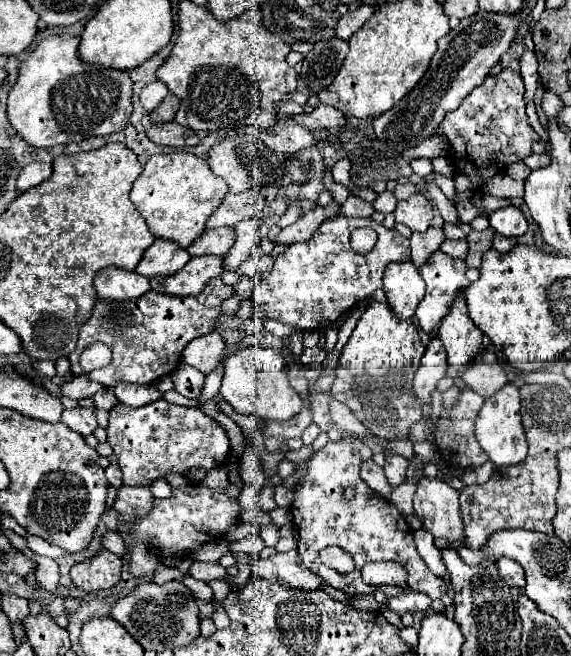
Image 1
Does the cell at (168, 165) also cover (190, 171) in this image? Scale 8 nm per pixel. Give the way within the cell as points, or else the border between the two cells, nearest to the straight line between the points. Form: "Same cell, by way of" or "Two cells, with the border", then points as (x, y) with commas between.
Same cell, by way of (178, 172)

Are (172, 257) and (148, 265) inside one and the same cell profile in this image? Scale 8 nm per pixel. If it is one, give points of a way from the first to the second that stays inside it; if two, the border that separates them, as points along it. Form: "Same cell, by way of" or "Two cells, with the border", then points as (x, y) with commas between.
Same cell, by way of (160, 259)

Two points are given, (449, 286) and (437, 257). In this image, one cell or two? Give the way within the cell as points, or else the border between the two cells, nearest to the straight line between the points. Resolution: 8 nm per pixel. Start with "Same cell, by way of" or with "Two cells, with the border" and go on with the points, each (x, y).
Same cell, by way of (445, 272)

